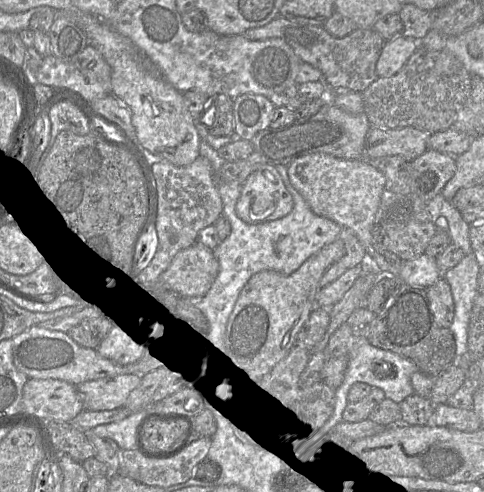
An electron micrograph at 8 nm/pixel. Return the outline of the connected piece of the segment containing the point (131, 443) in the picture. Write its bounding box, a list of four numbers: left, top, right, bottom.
[92,407,151,450]

